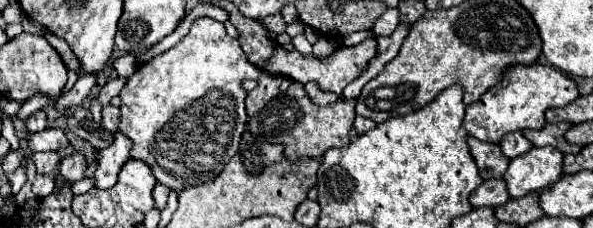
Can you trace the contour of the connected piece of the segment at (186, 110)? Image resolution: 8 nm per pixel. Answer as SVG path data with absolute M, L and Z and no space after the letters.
M211 17L195 19L191 31L183 37L183 41L179 41L169 51L153 57L151 61L139 65L119 93L121 97L119 131L133 141L131 157L149 163L157 181L175 191L183 191L187 187L211 181L239 151L239 141L247 123L245 115L247 91L241 85L245 79L259 79L259 75L261 69L249 63L239 41L227 35L223 23Z

